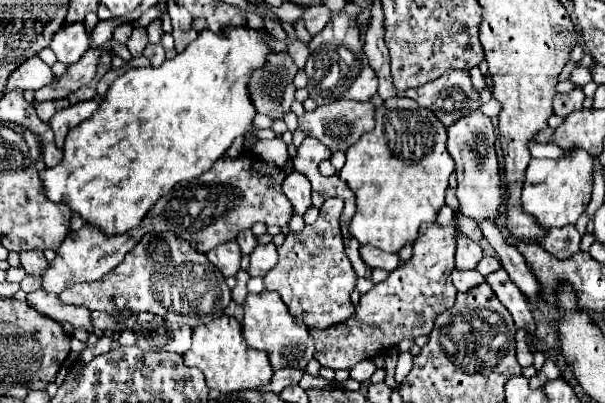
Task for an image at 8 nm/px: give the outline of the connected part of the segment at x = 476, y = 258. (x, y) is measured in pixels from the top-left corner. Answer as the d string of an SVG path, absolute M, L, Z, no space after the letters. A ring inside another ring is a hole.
M465 235L457 237L457 253L455 253L455 267L459 271L475 269L475 265L481 261L481 247L479 243L473 243Z

